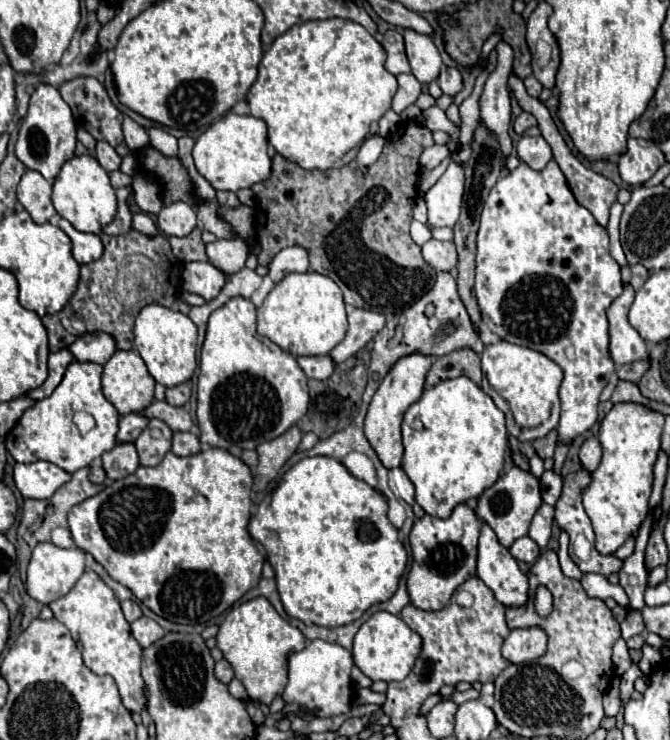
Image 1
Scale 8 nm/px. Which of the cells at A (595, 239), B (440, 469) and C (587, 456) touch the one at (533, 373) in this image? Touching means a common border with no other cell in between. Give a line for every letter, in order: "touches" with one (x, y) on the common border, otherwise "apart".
A: touches (553, 362)
B: touches (497, 408)
C: apart

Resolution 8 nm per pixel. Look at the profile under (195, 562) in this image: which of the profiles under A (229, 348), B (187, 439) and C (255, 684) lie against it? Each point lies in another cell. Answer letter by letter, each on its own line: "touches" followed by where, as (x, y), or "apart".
A: touches (219, 447)
B: touches (184, 456)
C: touches (230, 607)

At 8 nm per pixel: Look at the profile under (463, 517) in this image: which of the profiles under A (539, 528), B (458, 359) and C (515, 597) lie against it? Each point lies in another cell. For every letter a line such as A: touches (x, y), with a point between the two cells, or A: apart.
A: apart
B: apart
C: touches (476, 548)

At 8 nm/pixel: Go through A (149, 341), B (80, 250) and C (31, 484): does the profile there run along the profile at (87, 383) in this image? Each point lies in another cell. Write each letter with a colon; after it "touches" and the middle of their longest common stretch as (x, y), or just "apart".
A: apart
B: apart
C: touches (48, 461)

